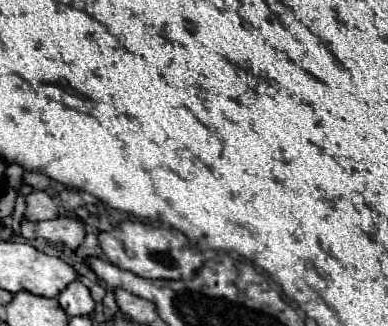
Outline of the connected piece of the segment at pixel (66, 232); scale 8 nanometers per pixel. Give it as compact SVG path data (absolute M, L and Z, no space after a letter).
M58 217L52 221L40 221L40 223L28 223L22 221L22 231L26 239L46 239L50 243L58 243L64 249L76 251L84 241L84 225L80 219L74 217Z

